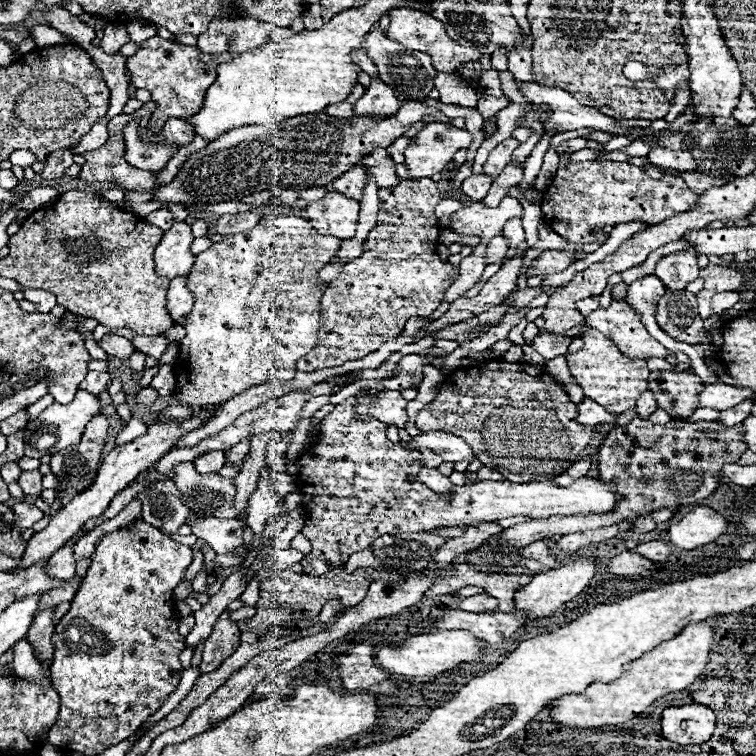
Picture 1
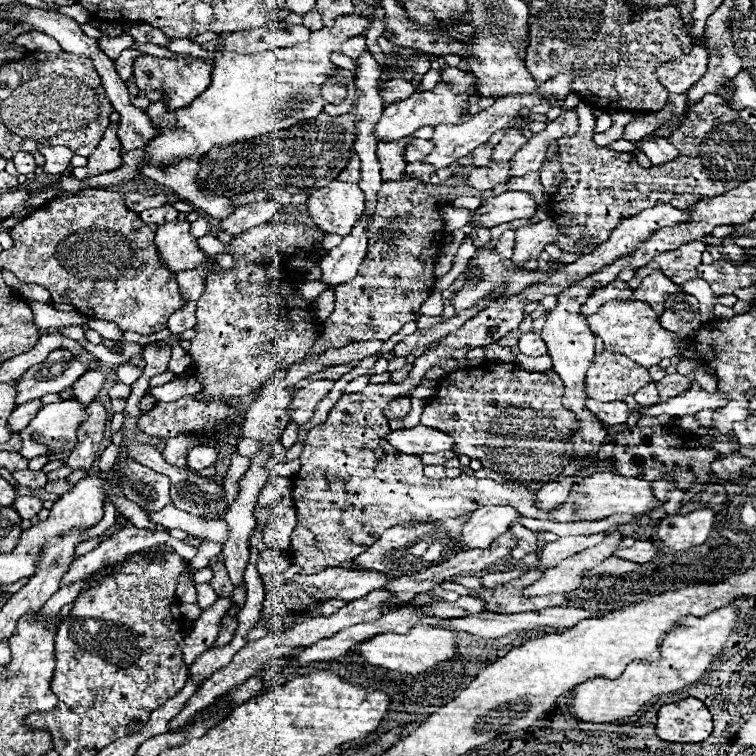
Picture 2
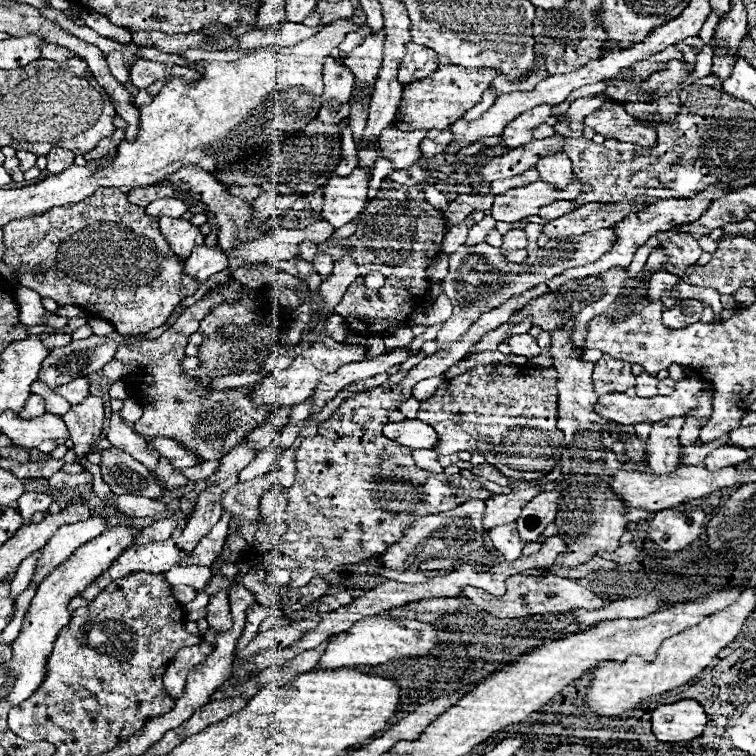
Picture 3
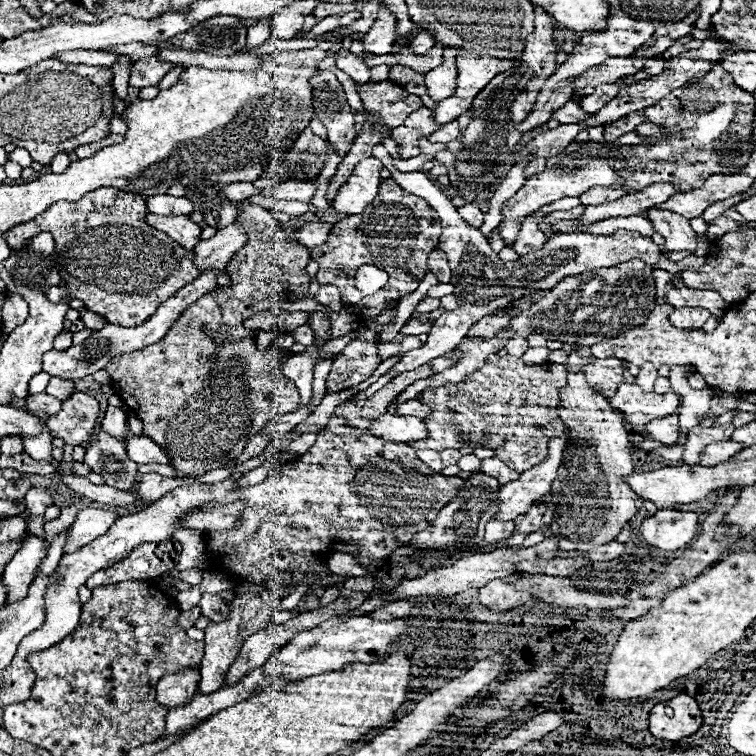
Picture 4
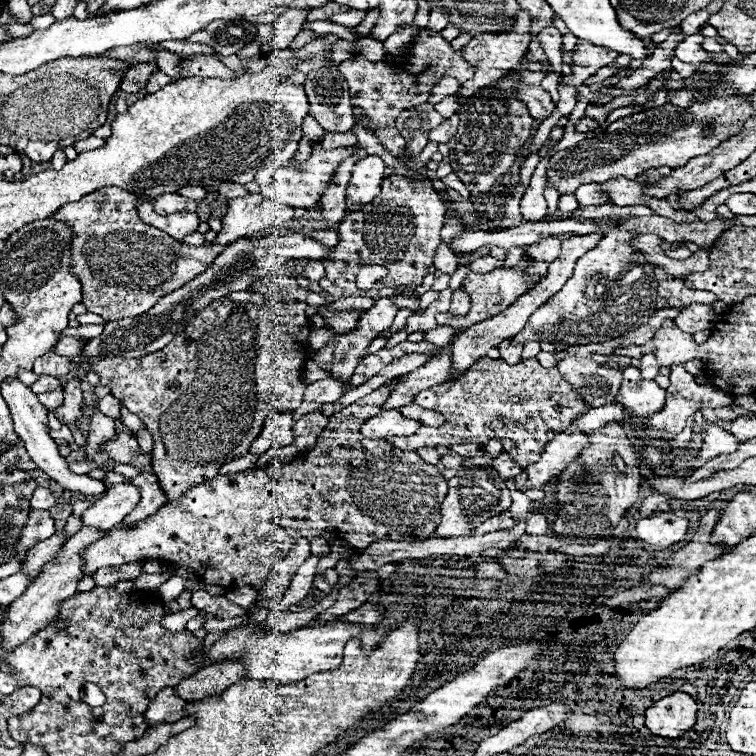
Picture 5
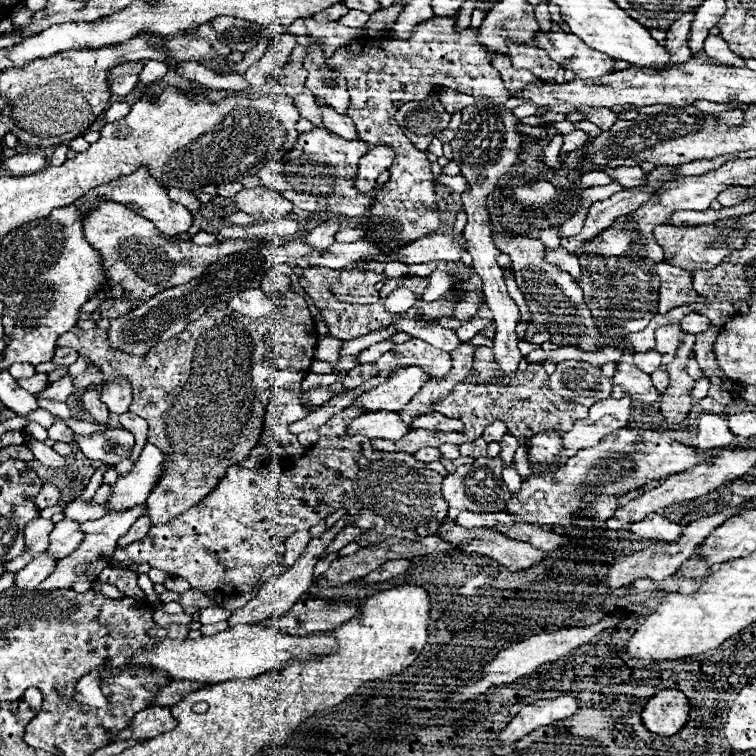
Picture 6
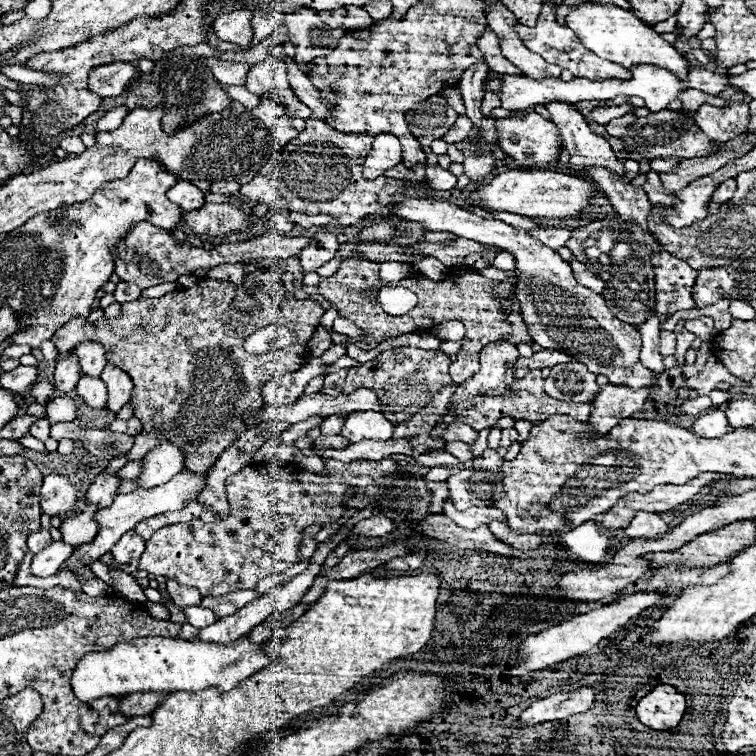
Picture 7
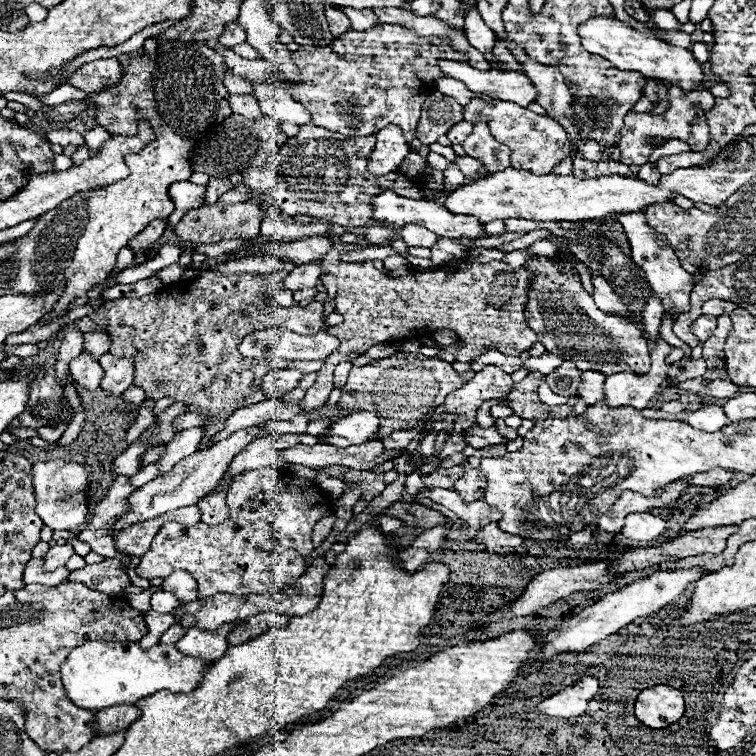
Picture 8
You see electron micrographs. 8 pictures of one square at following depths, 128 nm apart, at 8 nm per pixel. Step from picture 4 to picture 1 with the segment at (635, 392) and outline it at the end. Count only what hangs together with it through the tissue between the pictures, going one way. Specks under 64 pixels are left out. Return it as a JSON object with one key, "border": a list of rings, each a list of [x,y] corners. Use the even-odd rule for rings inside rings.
{"border":[[[718,378],[718,380],[712,382],[712,384],[704,384],[704,390],[698,394],[698,406],[700,406],[700,408],[728,410],[728,408],[740,404],[744,398],[752,398],[752,390],[724,384],[724,382]],[[584,398],[578,404],[578,422],[586,426],[598,426],[598,424],[612,424],[616,422],[618,416],[610,414],[604,410],[604,406],[598,406],[594,400]]]}

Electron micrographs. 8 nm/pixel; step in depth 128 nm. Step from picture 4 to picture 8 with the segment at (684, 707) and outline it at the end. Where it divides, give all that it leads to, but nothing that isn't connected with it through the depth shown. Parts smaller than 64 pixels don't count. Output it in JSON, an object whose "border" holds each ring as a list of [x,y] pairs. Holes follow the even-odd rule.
{"border":[[[666,684],[646,688],[636,698],[634,714],[644,726],[650,728],[670,726],[678,722],[684,714],[682,692]]]}

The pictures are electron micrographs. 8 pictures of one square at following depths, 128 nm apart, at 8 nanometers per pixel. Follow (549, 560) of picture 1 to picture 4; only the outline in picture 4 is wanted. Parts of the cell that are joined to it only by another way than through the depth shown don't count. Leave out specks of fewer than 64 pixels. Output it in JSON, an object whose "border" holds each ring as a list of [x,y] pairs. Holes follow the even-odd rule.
{"border":[[[490,520],[486,524],[486,544],[494,544],[494,542],[502,542],[506,538],[510,538],[510,534],[514,532],[514,522],[496,522]]]}

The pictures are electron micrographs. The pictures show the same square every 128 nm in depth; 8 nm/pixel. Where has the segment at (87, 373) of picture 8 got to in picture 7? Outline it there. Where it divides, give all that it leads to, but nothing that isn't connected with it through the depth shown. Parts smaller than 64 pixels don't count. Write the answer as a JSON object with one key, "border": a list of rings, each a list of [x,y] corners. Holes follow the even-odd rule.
{"border":[[[80,374],[76,390],[88,406],[92,406],[92,408],[104,408],[106,406],[106,386],[100,378]]]}

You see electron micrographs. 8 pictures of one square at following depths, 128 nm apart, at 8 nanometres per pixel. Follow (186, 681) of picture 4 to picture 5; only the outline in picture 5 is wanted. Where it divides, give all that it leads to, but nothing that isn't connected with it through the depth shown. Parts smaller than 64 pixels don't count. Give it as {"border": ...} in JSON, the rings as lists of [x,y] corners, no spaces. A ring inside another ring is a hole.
{"border":[[[170,686],[170,688],[162,690],[162,692],[150,702],[150,706],[148,706],[144,718],[146,718],[146,722],[148,722],[150,728],[156,726],[156,724],[160,724],[160,722],[172,724],[172,722],[184,718],[184,704],[186,704],[186,700],[178,698],[176,692],[174,692],[174,688]]]}

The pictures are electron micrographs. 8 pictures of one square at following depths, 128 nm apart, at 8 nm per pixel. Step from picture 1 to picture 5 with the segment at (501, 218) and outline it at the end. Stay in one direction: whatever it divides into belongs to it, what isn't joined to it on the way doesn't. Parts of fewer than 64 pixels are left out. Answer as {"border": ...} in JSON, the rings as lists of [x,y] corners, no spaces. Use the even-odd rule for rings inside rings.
{"border":[[[738,96],[694,102],[694,106],[696,106],[698,124],[692,122],[690,114],[684,108],[678,110],[678,106],[674,108],[672,104],[636,112],[608,124],[594,138],[586,138],[572,148],[556,152],[548,164],[546,172],[548,182],[552,182],[560,194],[574,194],[576,188],[582,184],[606,182],[616,176],[634,178],[642,174],[646,168],[660,168],[660,166],[680,168],[690,158],[706,156],[728,138],[740,134],[742,128],[736,125],[743,125],[753,115],[752,102]],[[708,118],[714,120],[718,126],[702,126]]]}

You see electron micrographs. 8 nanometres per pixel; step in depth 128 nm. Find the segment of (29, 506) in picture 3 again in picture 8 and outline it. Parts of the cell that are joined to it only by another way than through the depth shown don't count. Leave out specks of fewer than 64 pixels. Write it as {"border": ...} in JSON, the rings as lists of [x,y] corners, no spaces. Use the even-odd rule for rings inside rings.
{"border":[[[50,460],[50,462],[36,462],[32,466],[32,478],[36,496],[34,512],[44,520],[44,524],[52,530],[68,530],[68,532],[80,530],[88,514],[88,470],[78,462]]]}

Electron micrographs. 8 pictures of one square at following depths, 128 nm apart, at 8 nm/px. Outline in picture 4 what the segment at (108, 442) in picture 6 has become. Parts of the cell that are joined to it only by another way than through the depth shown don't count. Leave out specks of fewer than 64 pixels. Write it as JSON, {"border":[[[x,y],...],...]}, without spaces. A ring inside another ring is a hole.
{"border":[[[132,436],[126,440],[128,458],[136,464],[168,464],[166,452],[146,436]]]}

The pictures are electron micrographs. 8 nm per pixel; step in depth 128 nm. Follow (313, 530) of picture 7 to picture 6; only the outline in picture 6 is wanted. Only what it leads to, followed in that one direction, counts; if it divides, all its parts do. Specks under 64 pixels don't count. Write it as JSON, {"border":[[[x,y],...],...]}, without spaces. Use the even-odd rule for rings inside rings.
{"border":[[[298,532],[298,534],[292,534],[288,540],[286,540],[286,558],[282,560],[282,566],[292,566],[296,562],[296,558],[302,556],[302,552],[306,550],[310,542],[310,534],[308,532]]]}

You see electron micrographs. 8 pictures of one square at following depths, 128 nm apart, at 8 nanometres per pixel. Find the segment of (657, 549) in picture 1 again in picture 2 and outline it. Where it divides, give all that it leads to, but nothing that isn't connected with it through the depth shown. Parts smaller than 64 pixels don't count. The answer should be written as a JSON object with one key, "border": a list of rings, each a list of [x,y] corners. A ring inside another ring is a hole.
{"border":[[[636,540],[636,544],[632,548],[618,548],[616,550],[616,556],[630,560],[630,562],[638,562],[638,564],[648,562],[650,558],[654,558],[654,554],[656,554],[654,544],[644,542],[644,540]]]}

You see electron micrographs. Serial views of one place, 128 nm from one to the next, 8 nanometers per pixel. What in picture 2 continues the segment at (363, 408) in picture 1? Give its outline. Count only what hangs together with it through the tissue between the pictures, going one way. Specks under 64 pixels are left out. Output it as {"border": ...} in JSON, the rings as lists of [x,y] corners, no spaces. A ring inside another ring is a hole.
{"border":[[[398,398],[390,402],[390,406],[384,410],[386,418],[404,418],[410,412],[410,398]]]}

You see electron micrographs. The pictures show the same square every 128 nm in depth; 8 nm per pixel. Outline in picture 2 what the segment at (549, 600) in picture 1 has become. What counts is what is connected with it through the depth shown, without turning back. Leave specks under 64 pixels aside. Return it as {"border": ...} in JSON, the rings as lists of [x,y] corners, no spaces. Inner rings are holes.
{"border":[[[618,528],[610,530],[600,544],[586,548],[572,558],[562,560],[560,564],[544,570],[542,578],[534,582],[532,586],[524,588],[524,596],[548,596],[548,594],[566,594],[572,592],[580,586],[582,582],[582,572],[588,568],[598,566],[604,558],[612,556],[622,540],[622,534]]]}

